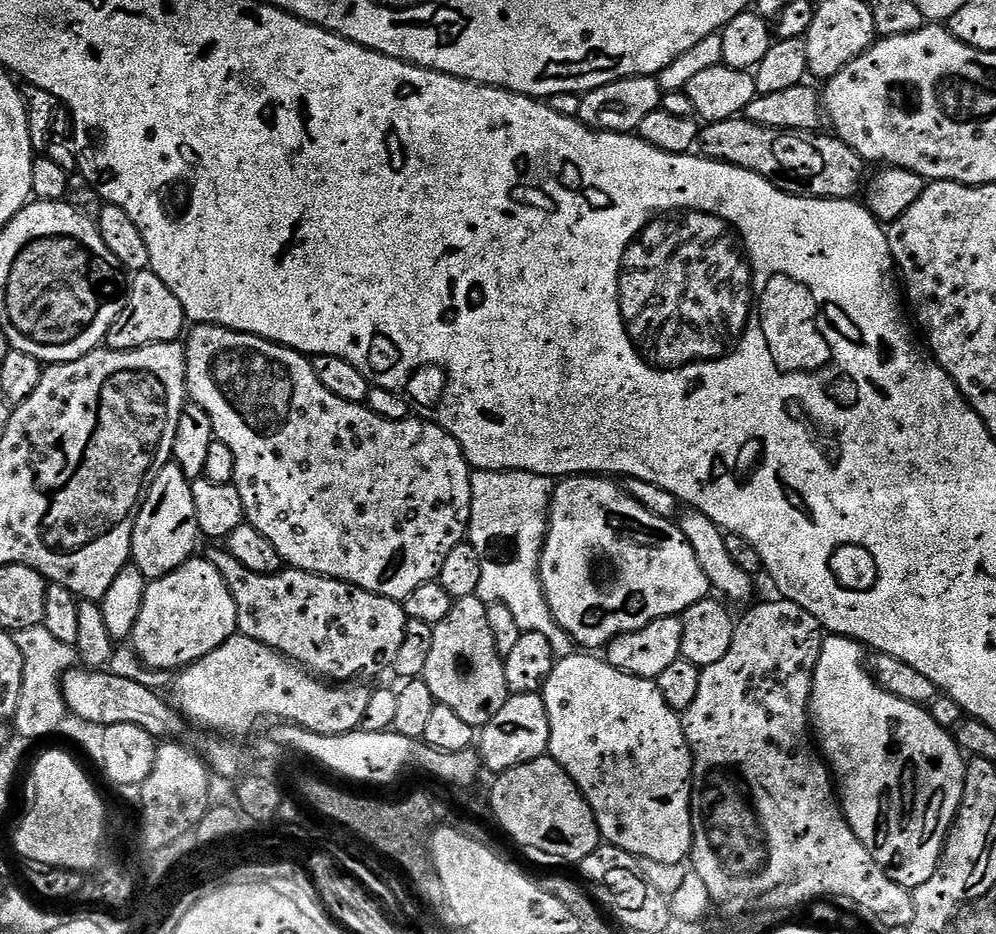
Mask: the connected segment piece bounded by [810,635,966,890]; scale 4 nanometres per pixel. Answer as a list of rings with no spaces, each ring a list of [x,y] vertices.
[[[829,635],[825,639],[814,670],[810,728],[834,777],[840,807],[854,834],[891,880],[915,890],[930,882],[940,864],[948,829],[956,819],[964,793],[966,756],[956,745],[953,733],[938,726],[927,707],[900,700],[880,687],[866,667],[864,655],[865,649],[846,636]]]

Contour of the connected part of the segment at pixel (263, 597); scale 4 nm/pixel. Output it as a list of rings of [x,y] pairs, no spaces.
[[[212,546],[206,552],[206,559],[212,563],[214,570],[218,570],[218,574],[222,574],[234,598],[239,635],[254,638],[275,652],[283,653],[297,665],[307,666],[325,681],[356,682],[359,676],[387,673],[394,658],[398,658],[398,649],[402,647],[402,638],[406,638],[409,621],[401,601],[382,598],[382,594],[370,594],[370,590],[331,580],[328,576],[299,572],[296,568],[285,567],[273,576],[254,574],[254,570],[246,570],[246,566],[242,566],[242,562],[238,562],[238,558],[234,558],[234,554],[230,554],[224,546]]]

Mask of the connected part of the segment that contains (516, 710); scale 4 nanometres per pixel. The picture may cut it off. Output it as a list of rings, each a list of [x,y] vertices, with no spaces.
[[[539,692],[534,694],[509,695],[506,706],[490,718],[490,722],[479,729],[478,755],[481,765],[492,774],[509,772],[523,764],[537,760],[548,752],[550,742],[550,718],[546,714],[546,702]]]

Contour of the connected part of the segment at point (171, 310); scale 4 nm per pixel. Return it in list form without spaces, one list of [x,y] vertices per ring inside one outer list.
[[[150,270],[135,273],[130,280],[130,291],[124,301],[122,314],[114,318],[106,337],[107,347],[115,352],[125,352],[141,348],[147,344],[170,344],[179,341],[185,335],[186,317],[182,310],[182,302],[170,294],[170,286],[162,282]]]

